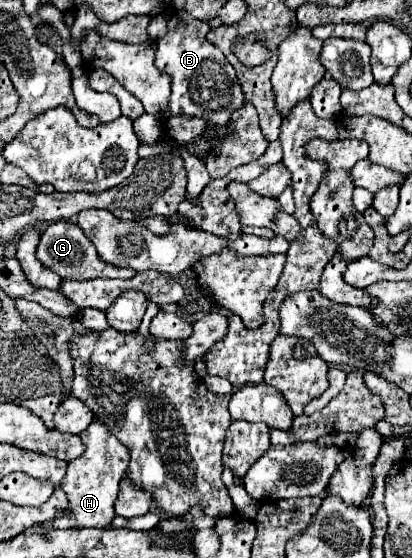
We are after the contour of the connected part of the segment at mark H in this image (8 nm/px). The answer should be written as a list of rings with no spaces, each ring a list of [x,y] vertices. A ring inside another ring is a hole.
[[[92,422],[82,434],[80,434],[82,444],[86,446],[84,454],[78,456],[76,460],[68,462],[68,470],[64,476],[64,492],[68,496],[68,510],[62,510],[56,514],[56,518],[52,518],[50,522],[42,522],[36,526],[42,526],[44,530],[54,530],[54,528],[106,528],[114,514],[114,500],[118,494],[118,482],[124,478],[124,470],[128,468],[128,448],[124,448],[114,434],[108,434],[108,428],[102,422]]]

